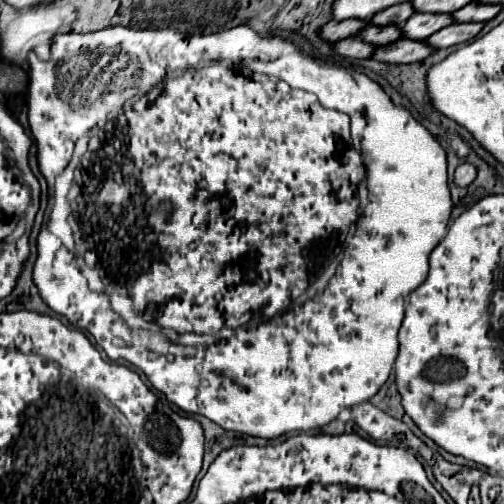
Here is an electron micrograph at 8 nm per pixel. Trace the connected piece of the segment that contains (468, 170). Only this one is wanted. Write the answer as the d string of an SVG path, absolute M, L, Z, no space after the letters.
M463 162L455 170L455 184L459 184L459 186L469 186L475 178L477 178L477 168L473 164L469 164L469 162Z

